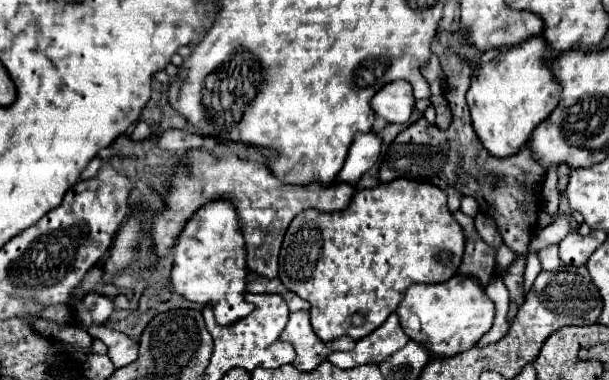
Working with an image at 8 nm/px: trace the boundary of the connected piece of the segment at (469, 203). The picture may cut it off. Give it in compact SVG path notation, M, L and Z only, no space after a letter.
M463 196L460 210L464 214L474 218L479 213L478 203L473 197Z

